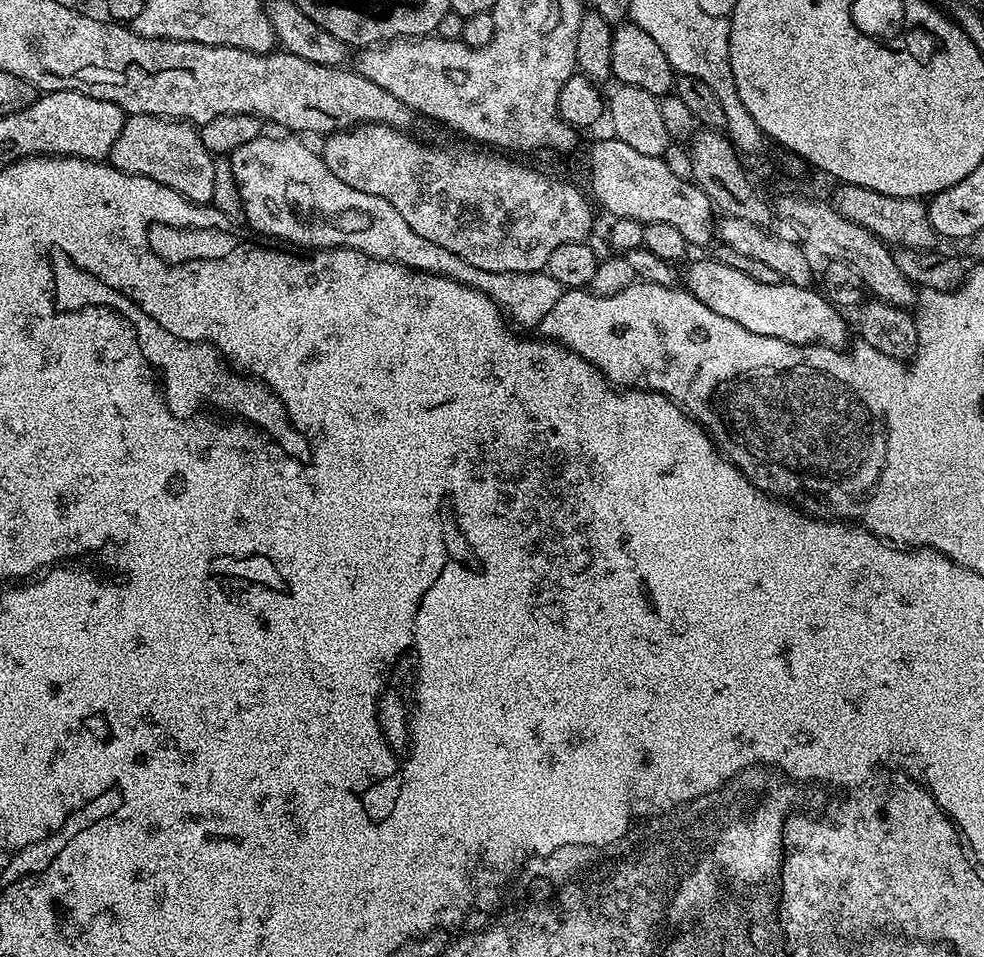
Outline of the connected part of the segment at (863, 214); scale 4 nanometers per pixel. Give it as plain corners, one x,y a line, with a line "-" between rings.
837,183
830,195
832,207
838,210
850,222
862,226
872,232
879,240
893,242
900,246
920,246
927,236
933,235
932,223
928,217
928,205
923,199
914,196
891,196
878,194
878,190
870,190
857,184

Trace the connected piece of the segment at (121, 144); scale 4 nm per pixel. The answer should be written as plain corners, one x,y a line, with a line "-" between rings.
150,114
129,115
114,142
110,162
124,173
133,172
162,182
162,186
170,186
170,190
182,194
193,205
212,204
217,161
204,145
199,131
187,120
170,120
166,116

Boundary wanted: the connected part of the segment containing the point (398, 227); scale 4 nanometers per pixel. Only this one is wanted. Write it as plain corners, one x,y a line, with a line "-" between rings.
261,134
230,153
230,171
241,192
243,219
249,220
258,231
277,236
280,239
277,241
304,250
353,248
379,260
392,260
395,264
417,268
419,272
445,276
486,294
513,325
521,324
524,328
535,329
539,326
542,318
554,310
554,302
562,298
565,288
547,271
478,270
458,258
458,254
450,254
450,250
442,250
442,246
426,242
426,238
414,234
414,230
406,226
406,218
402,218
402,214
398,214
386,198
378,198
378,194
362,194
362,190
346,186
342,178
334,178
334,174
330,174
324,165
323,155
316,153
315,156
300,141
303,139
292,139
296,140

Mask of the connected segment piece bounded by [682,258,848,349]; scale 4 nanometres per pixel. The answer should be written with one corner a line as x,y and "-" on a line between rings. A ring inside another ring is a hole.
713,258
694,261
692,269
682,276
682,284
702,306
710,306
714,314
722,314
722,318
746,326
750,334
762,334
791,344
825,344
827,348
839,349
847,345
844,344
848,340
845,313
823,291
815,292
815,287
799,288
787,282
767,285

